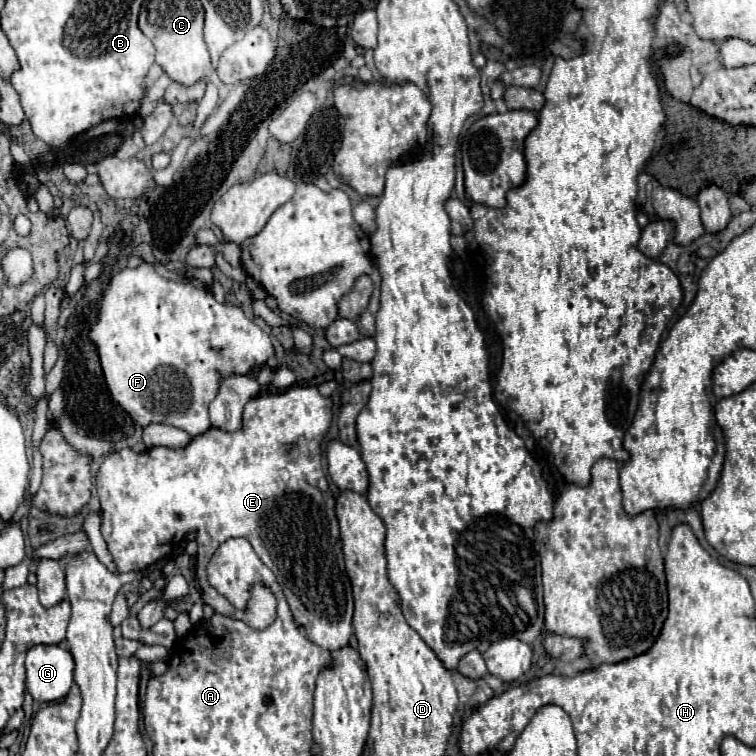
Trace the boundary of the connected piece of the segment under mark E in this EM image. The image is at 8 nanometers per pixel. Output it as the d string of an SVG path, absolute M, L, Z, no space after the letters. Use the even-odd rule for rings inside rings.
M290 386L286 388L284 392L262 392L254 398L248 400L248 404L244 406L244 414L242 414L242 428L236 430L236 432L226 432L226 430L220 430L216 426L210 426L204 434L200 436L194 436L190 440L188 446L184 448L166 448L166 446L154 446L154 448L148 448L146 452L134 452L132 448L122 448L118 452L112 452L108 456L104 456L98 472L96 472L96 492L98 492L98 498L100 498L100 506L102 506L102 536L104 540L108 542L108 550L110 554L114 556L114 562L118 564L118 570L120 572L132 572L132 570L146 570L150 564L154 564L156 560L160 560L162 556L166 556L166 544L178 544L184 534L188 532L196 532L196 538L198 538L198 562L196 562L196 578L198 578L198 584L202 588L202 598L208 606L214 608L216 614L222 614L222 616L232 616L234 618L234 612L236 608L222 596L218 594L206 580L206 564L210 560L210 556L216 552L218 544L222 544L224 540L228 538L246 538L256 556L274 572L274 576L278 578L278 584L282 586L284 590L284 598L292 610L292 616L294 616L294 622L306 630L308 638L322 646L324 650L338 650L342 648L342 644L350 644L350 636L352 636L352 588L350 588L350 578L346 574L346 568L344 568L344 554L342 554L342 540L340 540L340 530L338 530L338 520L336 520L336 512L334 512L334 496L330 492L330 486L328 486L328 480L326 480L326 474L322 470L322 440L328 432L332 424L332 398L326 398L318 392L316 386Z

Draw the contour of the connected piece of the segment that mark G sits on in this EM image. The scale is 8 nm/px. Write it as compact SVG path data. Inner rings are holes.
M38 644L26 654L26 690L38 702L66 696L74 684L74 660L66 648Z

